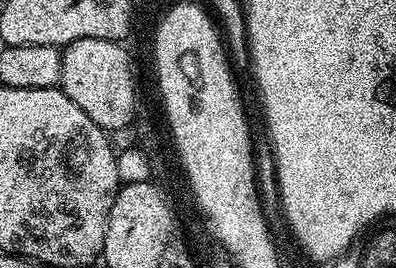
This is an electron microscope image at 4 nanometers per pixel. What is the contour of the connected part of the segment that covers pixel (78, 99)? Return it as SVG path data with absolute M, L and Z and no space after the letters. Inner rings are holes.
M86 37L61 50L62 73L58 84L61 91L94 121L94 125L114 133L129 126L138 110L136 79L132 76L132 59L123 42L114 39Z

